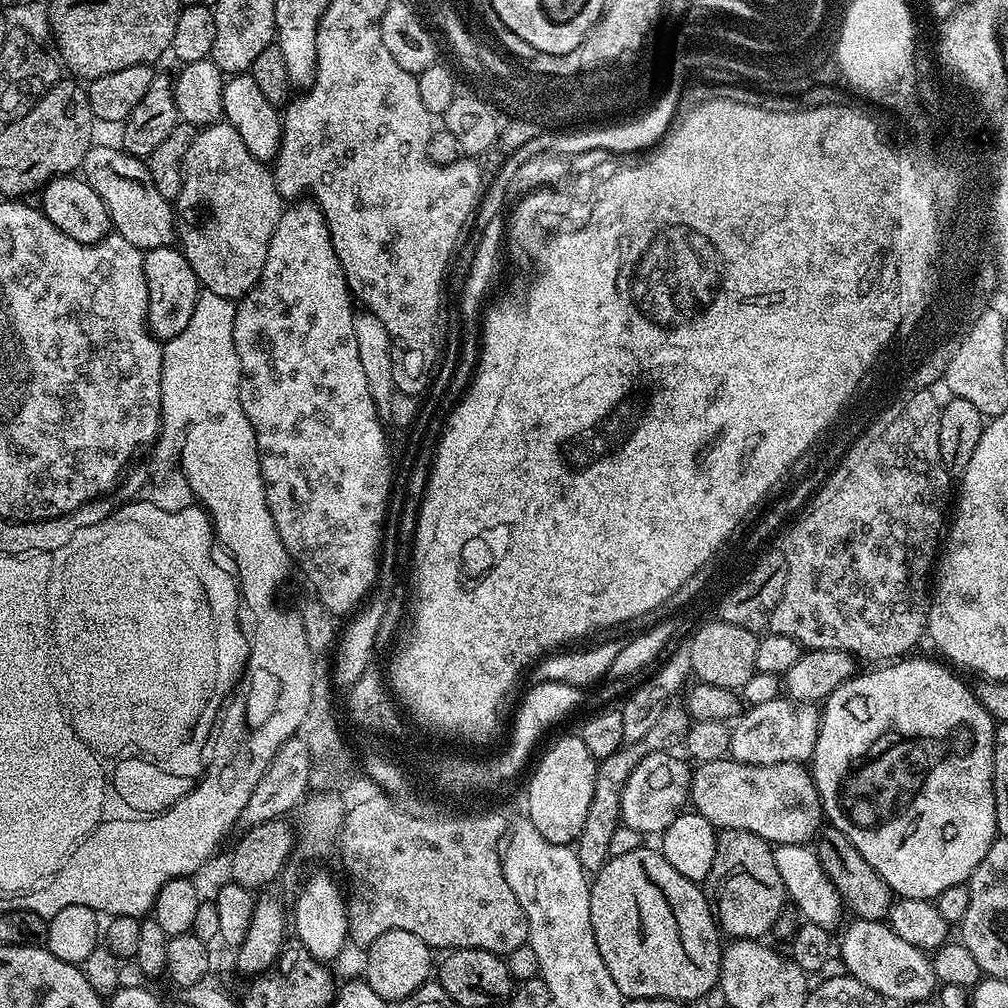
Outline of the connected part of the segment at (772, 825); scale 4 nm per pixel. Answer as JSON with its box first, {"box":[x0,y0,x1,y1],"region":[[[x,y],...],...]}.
{"box":[690,758,824,846],"region":[[[725,758],[706,762],[705,764],[696,764],[692,773],[692,791],[690,793],[690,804],[701,816],[705,816],[717,830],[733,828],[734,830],[746,830],[750,834],[758,834],[769,844],[775,846],[778,844],[808,844],[815,841],[824,820],[824,807],[820,804],[820,795],[816,789],[816,783],[812,781],[812,773],[803,763],[782,762],[774,766],[750,766],[749,764],[739,764],[737,760]]]}

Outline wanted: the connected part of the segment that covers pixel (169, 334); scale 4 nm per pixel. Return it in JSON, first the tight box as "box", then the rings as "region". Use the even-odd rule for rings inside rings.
{"box":[144,246,202,342],"region":[[[176,246],[147,249],[144,252],[144,273],[148,283],[148,331],[157,340],[167,342],[186,330],[202,291],[200,281],[183,251]]]}

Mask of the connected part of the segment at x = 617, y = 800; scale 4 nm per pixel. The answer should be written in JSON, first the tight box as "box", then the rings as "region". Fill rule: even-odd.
{"box":[574,703,689,874],"region":[[[669,703],[668,707],[662,710],[662,718],[658,718],[658,722],[654,722],[653,728],[646,733],[646,738],[620,747],[617,752],[610,754],[610,758],[597,763],[594,774],[594,798],[590,798],[590,810],[586,810],[586,822],[582,822],[580,835],[574,841],[576,857],[578,862],[582,862],[585,872],[589,874],[600,872],[602,866],[610,859],[608,855],[610,838],[621,823],[622,790],[634,766],[638,766],[638,762],[642,762],[642,758],[646,758],[651,752],[666,752],[675,749],[675,744],[677,747],[688,732],[689,723],[688,709],[683,703]]]}

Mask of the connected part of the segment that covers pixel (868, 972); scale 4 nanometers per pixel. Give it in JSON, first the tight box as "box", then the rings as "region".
{"box":[838,919,938,1006],"region":[[[853,919],[851,923],[852,925],[841,936],[838,936],[838,957],[844,963],[844,971],[847,975],[864,982],[866,986],[876,990],[888,1002],[897,1000],[900,1004],[914,1006],[923,1000],[933,999],[938,988],[938,981],[932,969],[932,961],[926,955],[925,949],[910,946],[910,942],[898,938],[898,934],[894,934],[892,927],[884,920]]]}

